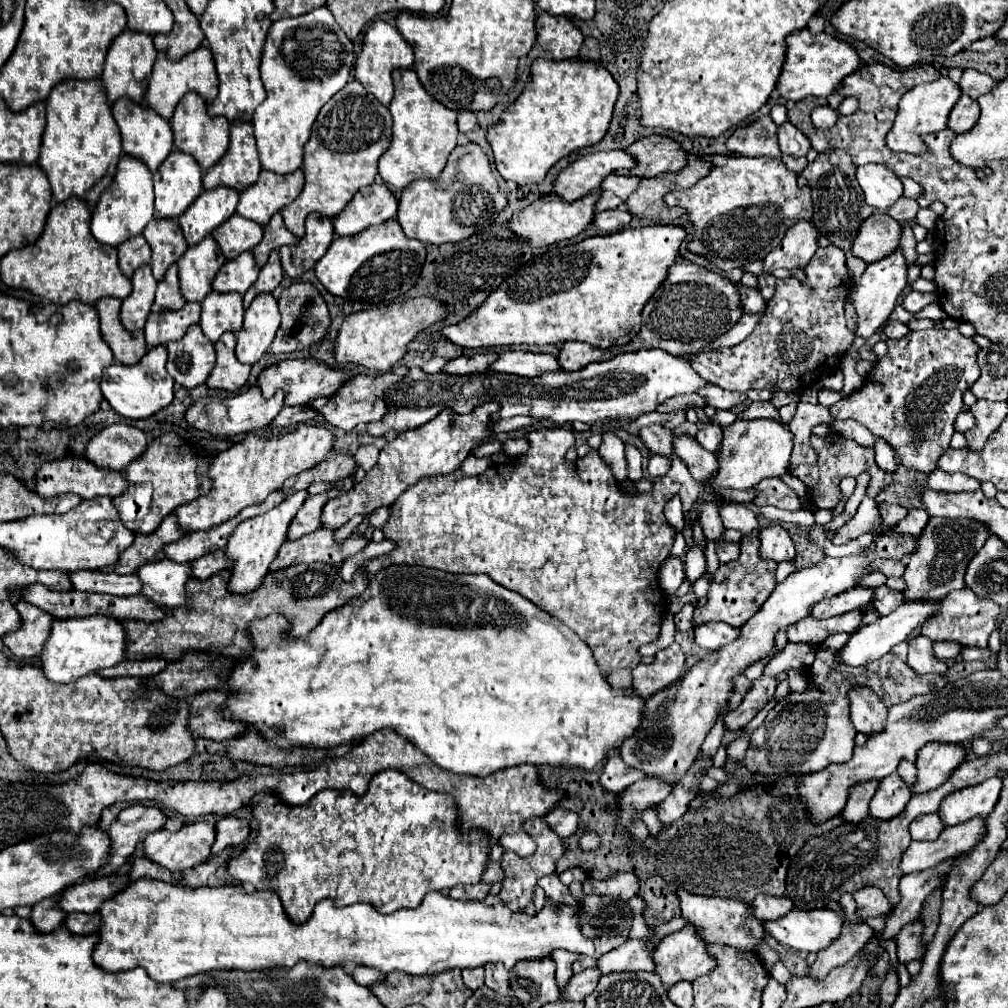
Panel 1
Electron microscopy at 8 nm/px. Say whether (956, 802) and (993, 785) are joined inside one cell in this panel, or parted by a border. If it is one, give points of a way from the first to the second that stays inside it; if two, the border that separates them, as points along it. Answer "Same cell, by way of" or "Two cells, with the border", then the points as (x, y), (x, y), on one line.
Same cell, by way of (974, 799)

